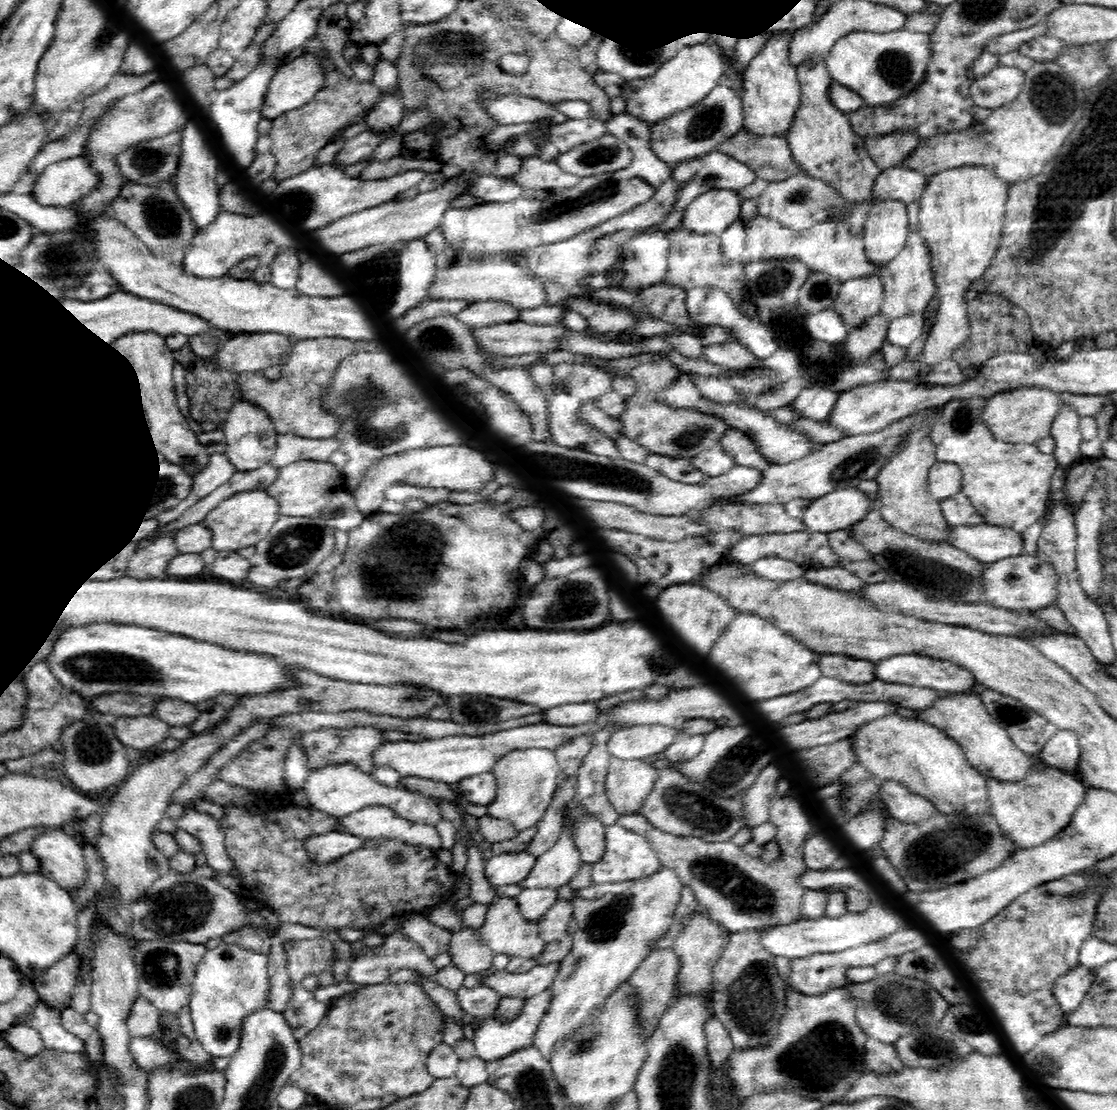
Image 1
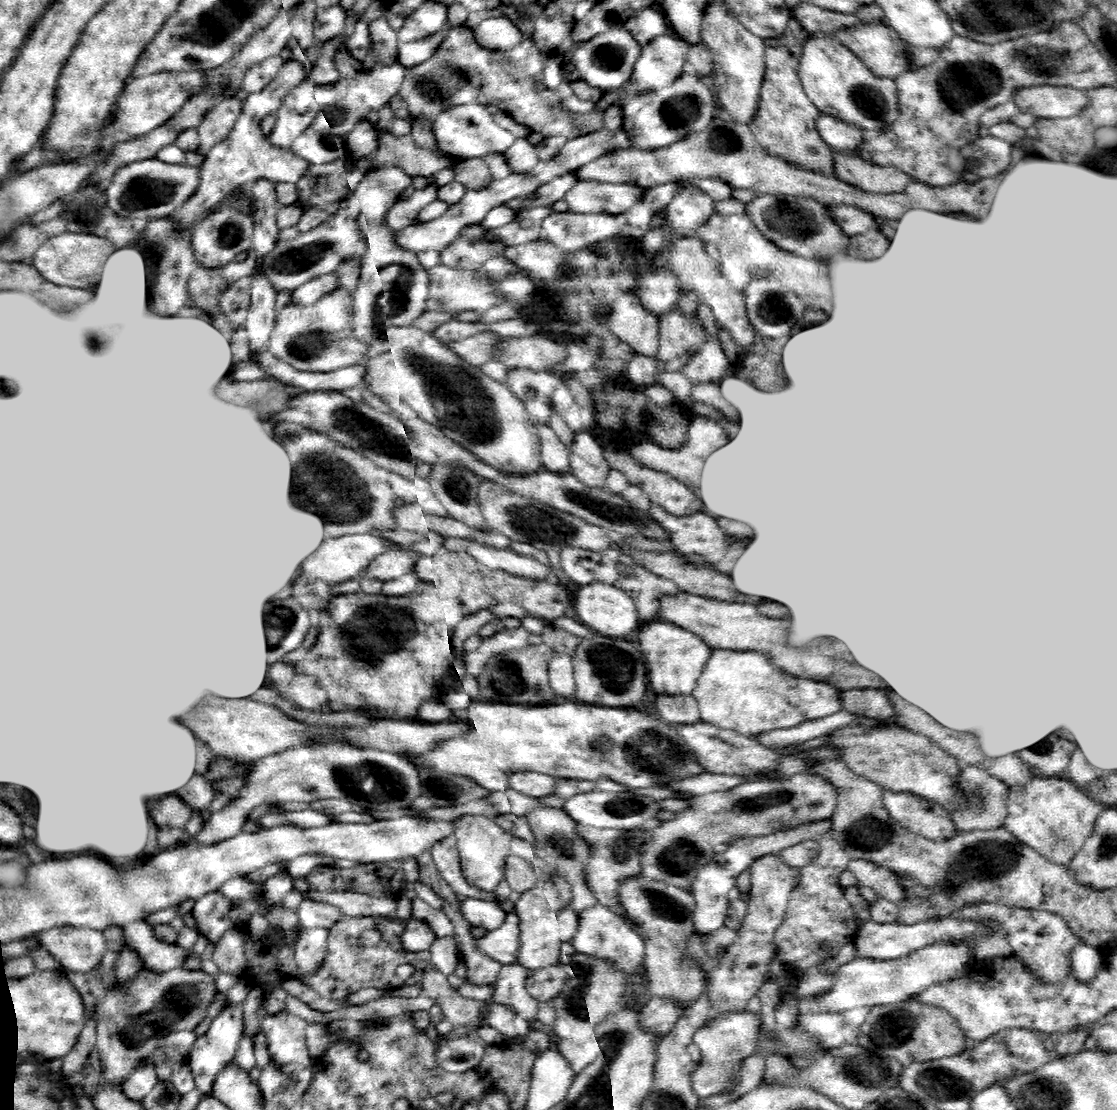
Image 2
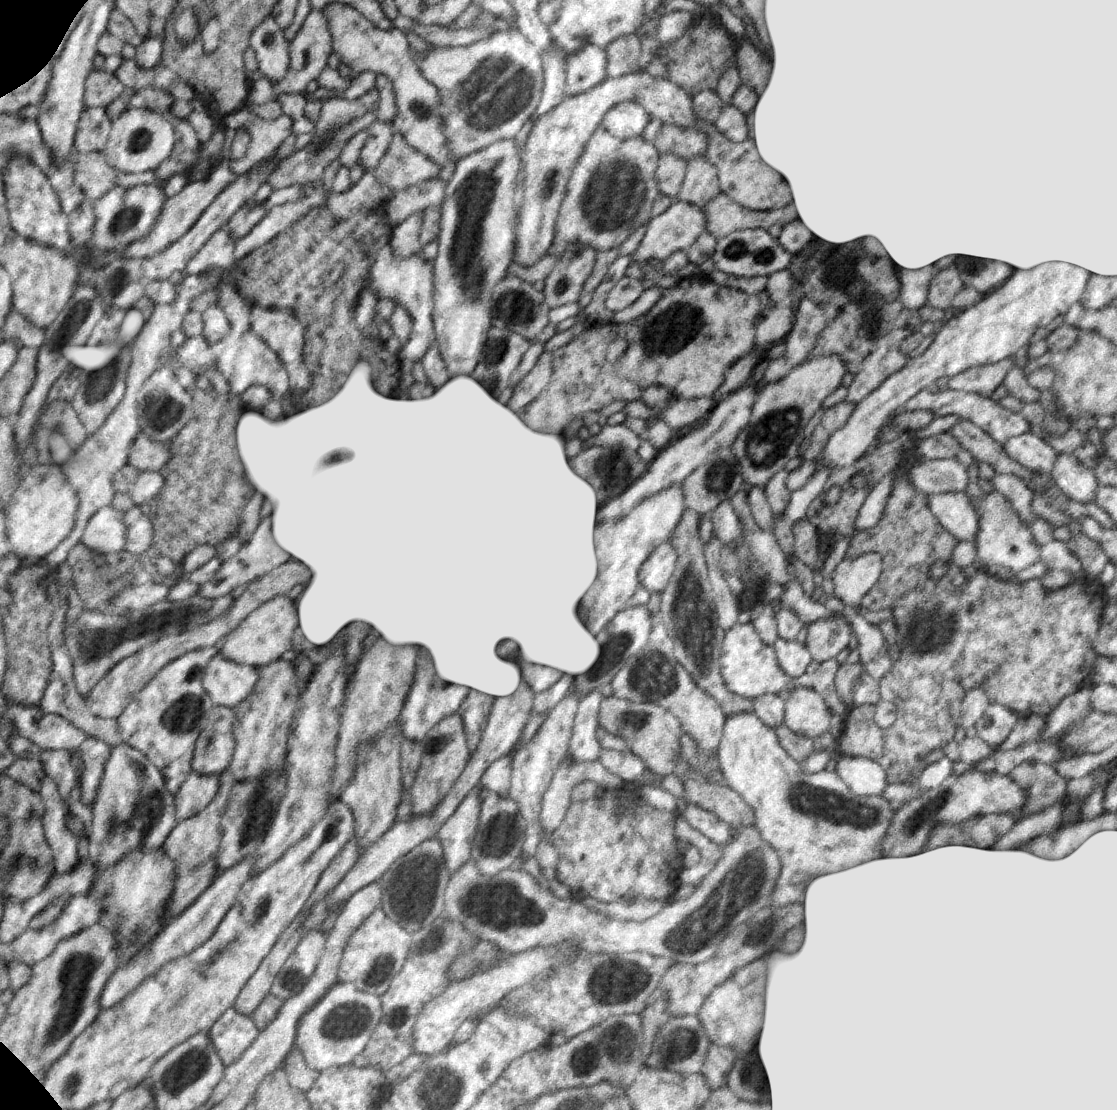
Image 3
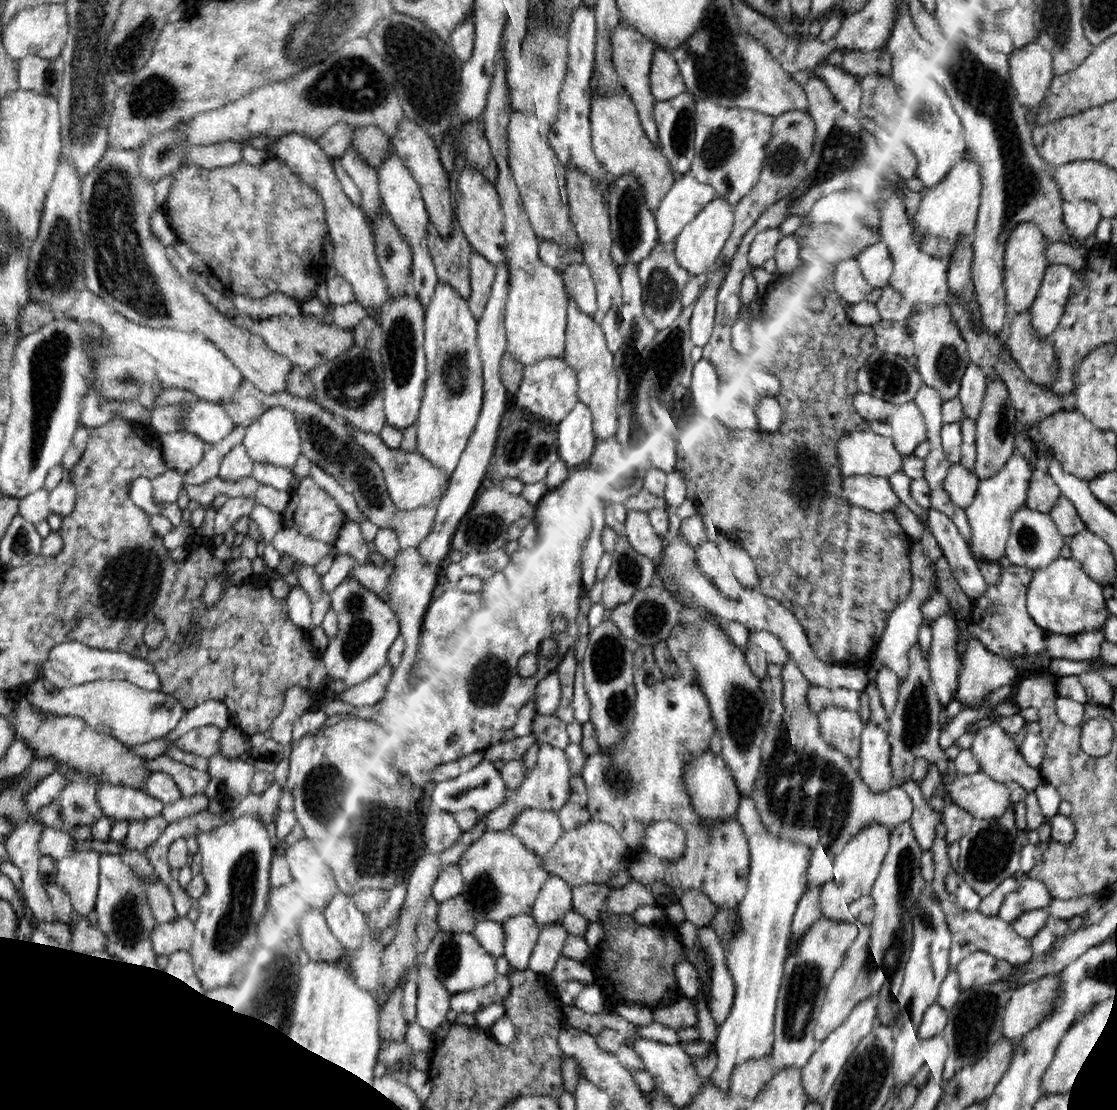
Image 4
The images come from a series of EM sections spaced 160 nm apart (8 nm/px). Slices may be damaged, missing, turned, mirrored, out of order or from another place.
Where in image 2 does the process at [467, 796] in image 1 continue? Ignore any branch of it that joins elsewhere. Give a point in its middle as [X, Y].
[445, 855]

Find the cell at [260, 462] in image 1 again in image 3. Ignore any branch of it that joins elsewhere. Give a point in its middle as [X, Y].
[556, 142]

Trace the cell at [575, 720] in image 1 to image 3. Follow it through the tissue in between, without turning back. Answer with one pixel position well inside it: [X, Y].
[658, 568]

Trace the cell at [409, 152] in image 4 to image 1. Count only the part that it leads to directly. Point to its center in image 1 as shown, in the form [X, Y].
[908, 807]

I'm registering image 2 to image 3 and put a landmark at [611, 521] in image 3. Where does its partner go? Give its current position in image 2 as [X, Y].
[550, 716]

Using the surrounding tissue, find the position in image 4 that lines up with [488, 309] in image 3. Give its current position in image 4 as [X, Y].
[658, 601]

